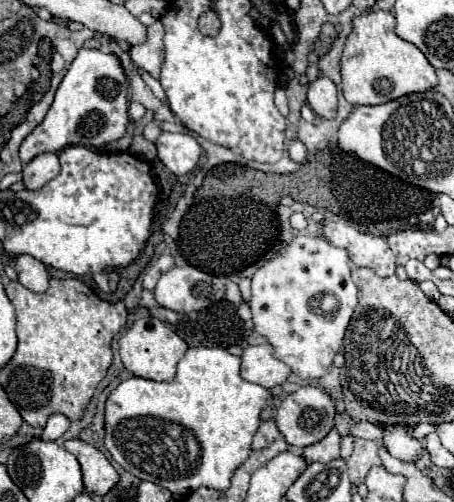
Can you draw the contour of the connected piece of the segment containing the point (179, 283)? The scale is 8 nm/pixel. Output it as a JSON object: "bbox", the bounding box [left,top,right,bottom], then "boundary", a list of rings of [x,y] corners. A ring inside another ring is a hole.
{"bbox":[154,266,226,312],"boundary":[[[176,266],[160,278],[154,296],[160,306],[174,312],[200,312],[224,300],[226,282],[194,266]]]}

